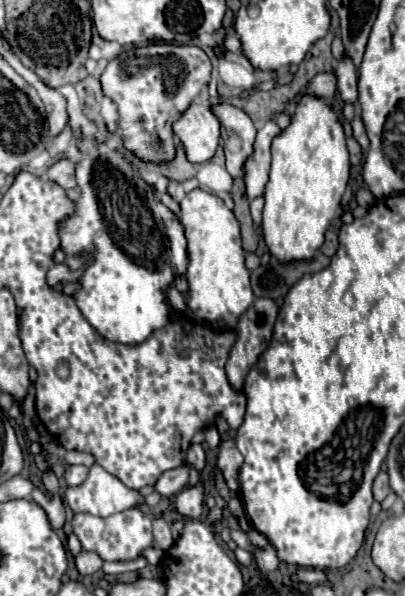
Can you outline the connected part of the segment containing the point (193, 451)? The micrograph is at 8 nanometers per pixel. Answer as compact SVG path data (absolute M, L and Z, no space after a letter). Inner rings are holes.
M191 444L187 451L187 460L188 463L192 463L193 466L197 469L199 474L201 474L203 468L206 464L206 451L203 449L200 444Z

